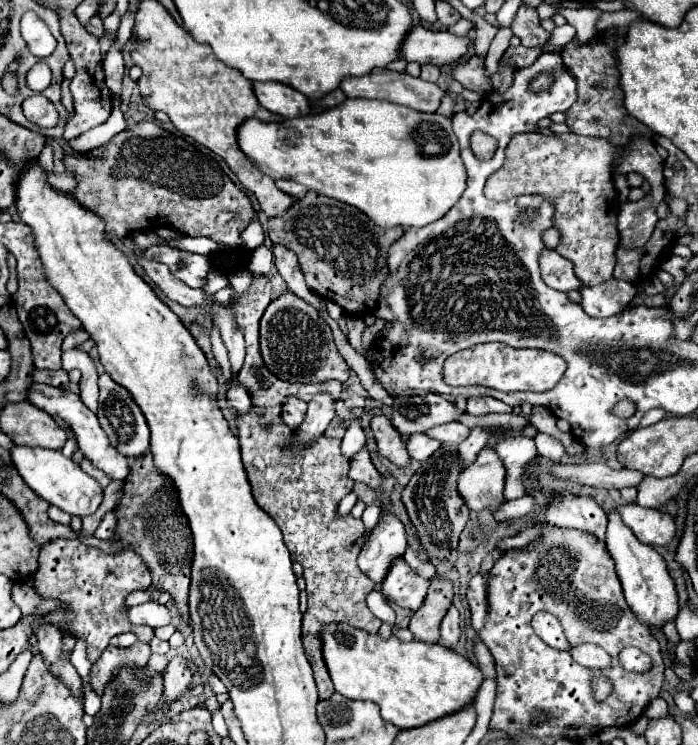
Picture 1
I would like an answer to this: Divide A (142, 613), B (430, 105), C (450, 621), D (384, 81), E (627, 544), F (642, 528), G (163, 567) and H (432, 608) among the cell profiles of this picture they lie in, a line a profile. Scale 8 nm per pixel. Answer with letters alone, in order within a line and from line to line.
A
B D
C
E
F
G
H

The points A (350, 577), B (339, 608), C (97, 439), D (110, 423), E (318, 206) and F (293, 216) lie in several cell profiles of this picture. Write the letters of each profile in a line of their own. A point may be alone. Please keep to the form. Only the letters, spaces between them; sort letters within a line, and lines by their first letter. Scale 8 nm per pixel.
A B
C
D
E F

